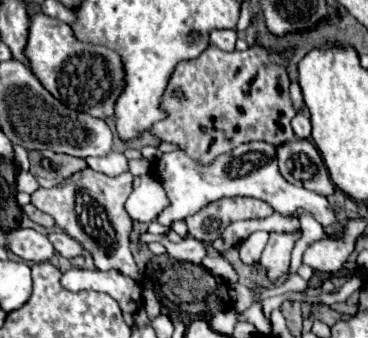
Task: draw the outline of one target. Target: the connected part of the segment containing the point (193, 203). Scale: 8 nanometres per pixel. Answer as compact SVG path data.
M248 142L232 152L222 154L216 162L210 166L200 166L194 160L190 160L182 150L174 150L168 154L162 154L156 162L152 172L164 184L164 192L168 196L168 208L160 212L156 218L160 224L170 226L172 220L184 220L186 216L198 212L204 208L208 202L220 200L224 196L252 196L268 202L276 212L286 214L286 216L296 216L298 208L308 210L314 214L314 218L324 224L332 226L336 224L334 212L328 208L328 200L316 192L308 192L306 188L296 188L284 176L278 172L278 162L276 162L276 148L266 142Z

